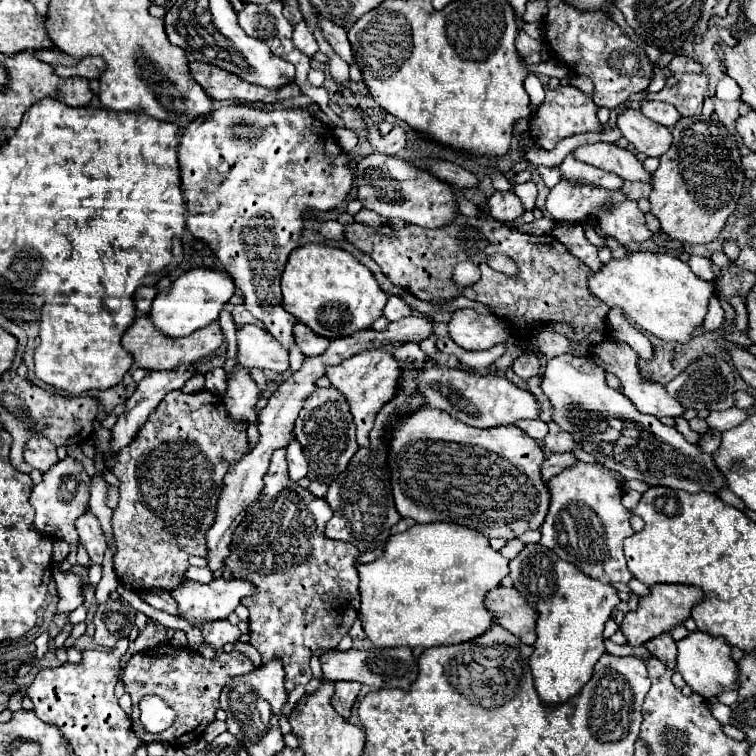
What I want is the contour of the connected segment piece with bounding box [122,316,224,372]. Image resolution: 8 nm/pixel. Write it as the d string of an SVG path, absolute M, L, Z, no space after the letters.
M142 316L140 320L136 320L130 330L122 336L122 346L132 354L134 362L140 364L142 368L146 368L148 372L154 372L154 370L174 370L178 366L192 366L192 364L200 364L202 360L210 358L216 354L216 350L222 346L224 342L224 336L222 336L222 330L218 324L210 324L206 328L200 328L196 330L194 334L186 336L186 338L178 338L178 340L172 340L172 338L166 338L162 336L154 326L152 322Z

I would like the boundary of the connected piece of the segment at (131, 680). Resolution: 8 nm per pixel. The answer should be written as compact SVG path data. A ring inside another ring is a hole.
M160 644L152 650L144 650L134 654L126 668L120 674L120 680L124 680L126 690L132 696L132 728L134 732L140 736L142 742L164 742L164 744L172 744L172 746L184 746L188 742L194 742L198 738L202 738L204 728L214 722L214 714L218 710L218 696L222 692L222 688L226 686L226 682L230 678L242 676L246 672L252 672L254 666L252 662L242 656L240 652L218 652L214 658L204 658L198 652L192 650L184 650L184 648L172 648L170 644ZM146 694L156 694L160 696L174 712L176 712L176 720L174 724L160 732L160 734L148 734L138 720L138 702L142 696Z

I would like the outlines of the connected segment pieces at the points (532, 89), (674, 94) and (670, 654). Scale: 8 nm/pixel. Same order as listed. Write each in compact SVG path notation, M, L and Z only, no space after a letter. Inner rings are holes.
M530 72L530 76L526 78L526 92L530 94L530 104L532 104L532 106L542 104L546 92L544 92L544 86L542 86L542 82L536 78L534 72Z
M672 74L666 80L666 86L656 94L648 94L646 100L670 102L682 116L696 116L702 112L706 90L708 90L706 74Z
M670 634L656 636L656 640L648 640L644 646L648 648L648 652L652 656L666 662L668 668L676 666L676 642L674 642L674 638Z

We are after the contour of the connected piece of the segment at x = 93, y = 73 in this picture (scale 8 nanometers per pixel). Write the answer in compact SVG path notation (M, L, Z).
M82 58L76 66L54 66L54 72L62 78L70 78L70 76L84 76L88 80L100 78L100 74L104 72L104 60L102 58Z

